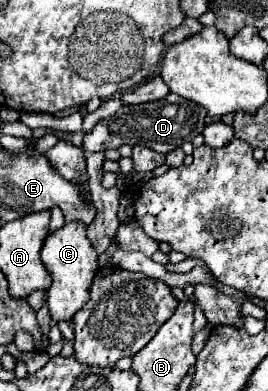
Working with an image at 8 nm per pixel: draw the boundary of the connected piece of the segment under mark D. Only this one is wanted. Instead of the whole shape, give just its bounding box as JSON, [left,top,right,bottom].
[84,94,206,154]

